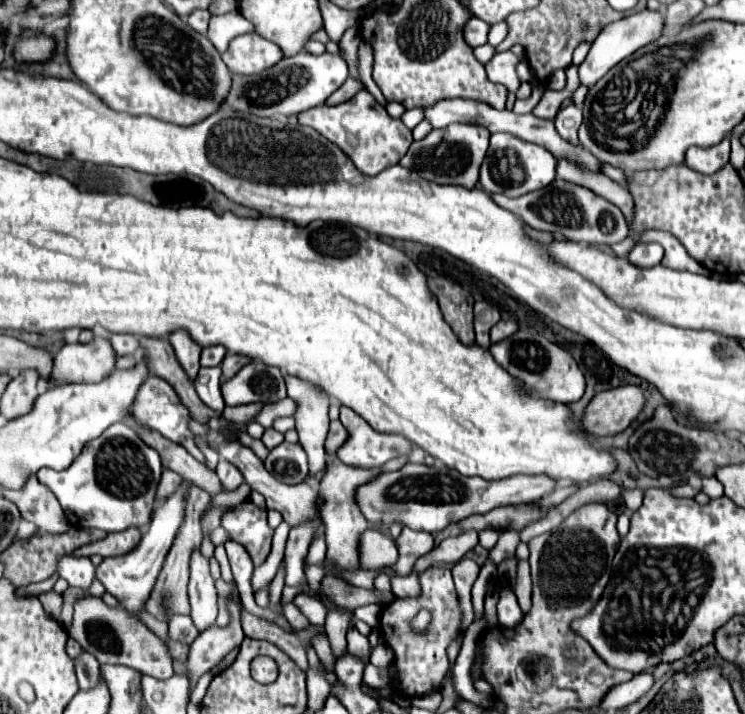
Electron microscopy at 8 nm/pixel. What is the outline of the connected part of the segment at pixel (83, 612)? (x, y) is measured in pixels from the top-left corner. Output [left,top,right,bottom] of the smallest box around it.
[69,596,173,680]

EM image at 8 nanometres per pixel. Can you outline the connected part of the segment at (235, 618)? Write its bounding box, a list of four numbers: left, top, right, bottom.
[187,590,245,694]

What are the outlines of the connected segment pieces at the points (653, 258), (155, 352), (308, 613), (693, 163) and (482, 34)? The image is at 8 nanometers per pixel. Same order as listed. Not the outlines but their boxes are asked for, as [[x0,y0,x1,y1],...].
[[627,242,663,268],[141,338,215,424],[293,594,327,624],[685,138,729,174],[463,16,489,48]]

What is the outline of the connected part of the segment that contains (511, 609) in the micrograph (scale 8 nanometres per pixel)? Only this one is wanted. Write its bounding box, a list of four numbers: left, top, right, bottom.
[497,588,523,628]

